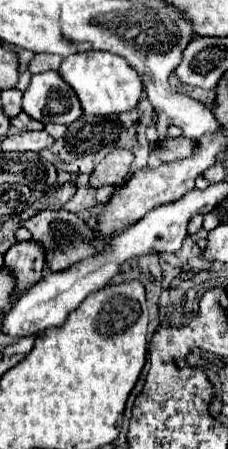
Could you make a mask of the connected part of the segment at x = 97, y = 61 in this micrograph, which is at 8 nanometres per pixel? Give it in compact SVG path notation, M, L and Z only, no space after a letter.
M85 51L69 55L61 63L59 73L75 89L85 115L111 115L131 111L137 107L143 93L143 81L139 73L123 57L109 51Z

